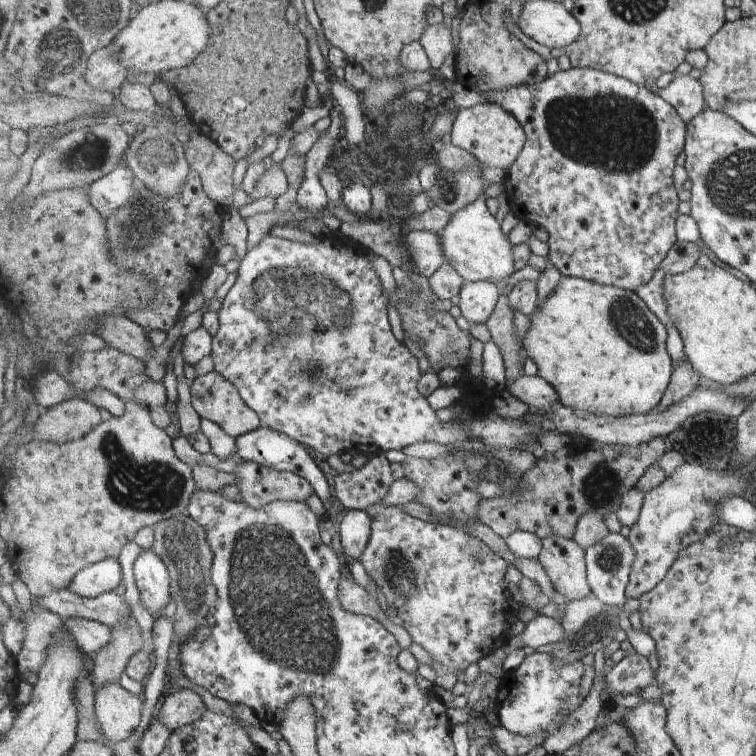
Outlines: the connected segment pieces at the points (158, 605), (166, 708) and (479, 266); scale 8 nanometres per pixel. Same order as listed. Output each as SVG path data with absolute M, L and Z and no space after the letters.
M151 548L143 549L134 562L134 578L142 609L151 617L151 635L154 636L157 621L171 618L172 613L172 579L168 565Z
M181 689L164 697L160 708L165 726L175 731L181 726L203 718L209 712L201 695L191 689Z
M483 194L469 206L459 209L451 216L447 226L439 233L443 252L453 268L463 276L466 281L498 282L502 286L517 270L513 248L509 238L503 234L501 224L489 212Z

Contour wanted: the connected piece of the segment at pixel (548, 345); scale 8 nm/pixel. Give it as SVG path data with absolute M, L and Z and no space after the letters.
M563 276L563 280L557 284L555 292L551 292L551 298L545 298L545 302L538 302L535 312L531 314L530 320L531 325L526 330L525 338L523 338L522 343L525 355L535 363L535 366L537 366L537 374L556 387L557 392L560 395L560 403L565 407L581 411L587 410L587 412L593 412L593 414L615 417L651 413L652 410L657 408L657 404L661 402L665 391L669 388L675 369L668 349L669 332L665 324L659 320L657 314L649 308L647 302L645 302L637 292L625 290L624 288L616 286L605 286L601 283L591 282L590 280L579 277Z

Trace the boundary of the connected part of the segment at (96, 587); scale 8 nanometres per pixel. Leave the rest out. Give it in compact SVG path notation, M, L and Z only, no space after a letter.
M106 558L76 574L67 590L72 590L83 598L97 598L107 592L121 591L123 578L123 566L119 558Z

